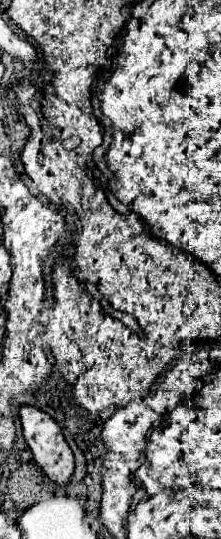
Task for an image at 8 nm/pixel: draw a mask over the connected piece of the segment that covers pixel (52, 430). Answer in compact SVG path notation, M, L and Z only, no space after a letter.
M32 406L20 408L20 420L26 444L30 446L34 460L44 474L60 486L70 484L70 476L74 472L74 454L66 444L58 422Z

